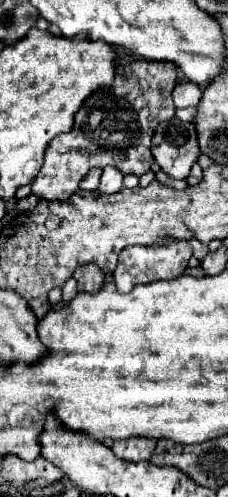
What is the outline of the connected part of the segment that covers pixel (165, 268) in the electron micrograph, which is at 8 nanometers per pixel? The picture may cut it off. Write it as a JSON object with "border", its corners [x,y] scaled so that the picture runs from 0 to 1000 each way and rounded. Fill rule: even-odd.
{"border":[[[741,479],[741,483],[724,483],[724,495],[557,495],[522,511],[522,527],[513,527],[513,539],[496,547],[513,584],[575,588],[583,575],[601,575],[601,571],[785,559],[811,547],[829,519],[838,519],[838,495],[820,483]]]}

